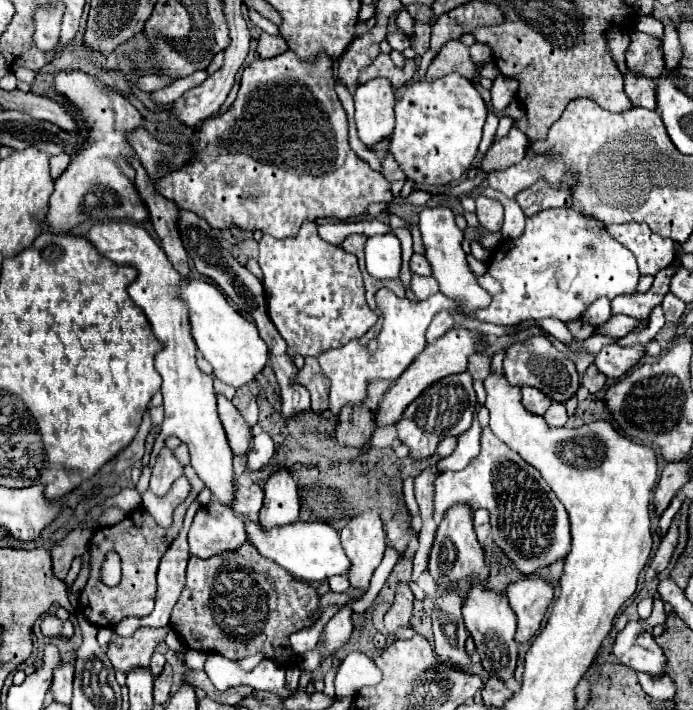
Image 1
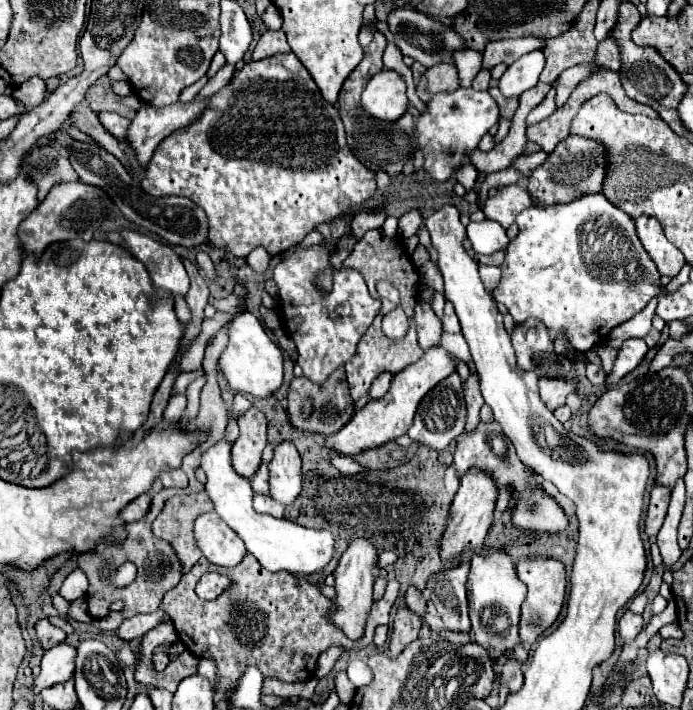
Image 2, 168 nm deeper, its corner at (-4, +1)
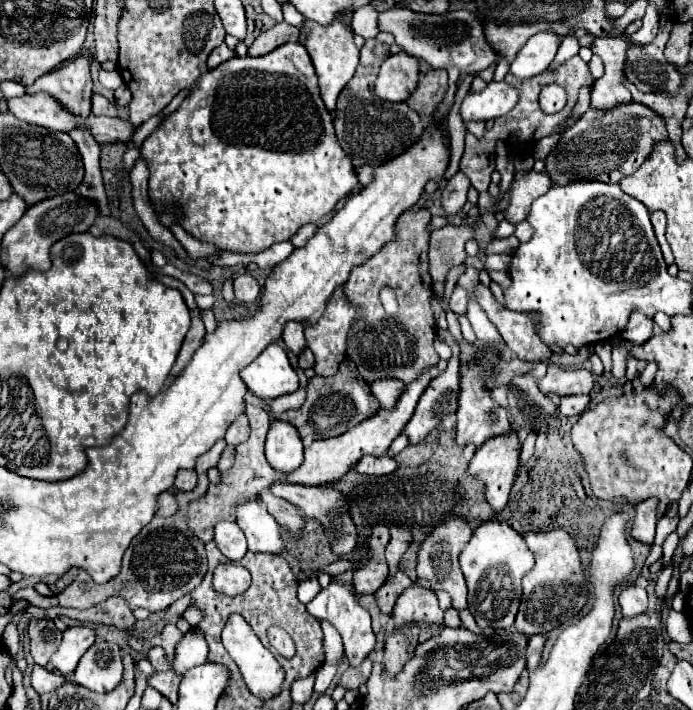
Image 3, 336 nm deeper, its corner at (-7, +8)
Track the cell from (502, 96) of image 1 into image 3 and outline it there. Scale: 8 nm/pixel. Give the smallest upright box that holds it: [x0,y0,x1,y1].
[511,32,561,80]

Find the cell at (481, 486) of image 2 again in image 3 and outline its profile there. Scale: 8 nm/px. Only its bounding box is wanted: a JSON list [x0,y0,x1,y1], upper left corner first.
[469,432,519,512]

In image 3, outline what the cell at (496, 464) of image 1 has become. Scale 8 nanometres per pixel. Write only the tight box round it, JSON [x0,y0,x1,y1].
[457,364,511,448]

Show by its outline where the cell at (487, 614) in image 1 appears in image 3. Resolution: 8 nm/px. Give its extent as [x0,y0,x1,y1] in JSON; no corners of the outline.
[459,522,533,628]

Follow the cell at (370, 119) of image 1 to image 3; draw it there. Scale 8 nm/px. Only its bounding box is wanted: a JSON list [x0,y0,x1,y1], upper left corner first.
[375,52,419,102]

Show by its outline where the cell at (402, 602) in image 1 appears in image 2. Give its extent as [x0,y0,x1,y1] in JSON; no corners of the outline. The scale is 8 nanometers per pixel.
[386,607,422,659]

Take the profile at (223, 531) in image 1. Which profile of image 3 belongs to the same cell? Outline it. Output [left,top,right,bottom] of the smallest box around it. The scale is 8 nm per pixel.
[215,522,247,560]

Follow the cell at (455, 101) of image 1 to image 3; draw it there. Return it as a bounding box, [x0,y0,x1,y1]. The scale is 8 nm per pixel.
[461,82,517,122]

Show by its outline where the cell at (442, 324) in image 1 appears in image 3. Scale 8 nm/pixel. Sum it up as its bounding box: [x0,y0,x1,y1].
[449,286,467,316]

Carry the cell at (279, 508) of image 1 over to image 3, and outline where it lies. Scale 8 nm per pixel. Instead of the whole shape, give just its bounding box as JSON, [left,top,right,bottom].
[265,420,303,474]

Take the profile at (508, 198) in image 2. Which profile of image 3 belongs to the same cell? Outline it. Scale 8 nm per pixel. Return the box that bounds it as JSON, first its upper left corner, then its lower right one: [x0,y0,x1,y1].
[503,170,553,224]

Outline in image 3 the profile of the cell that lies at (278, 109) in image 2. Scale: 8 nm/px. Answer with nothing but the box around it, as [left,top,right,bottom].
[141,42,359,254]

